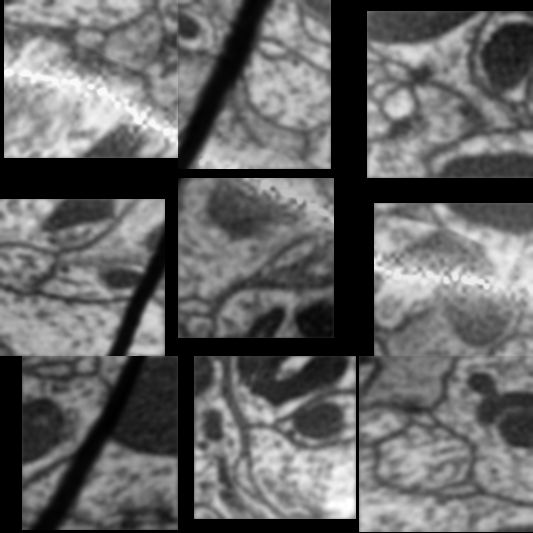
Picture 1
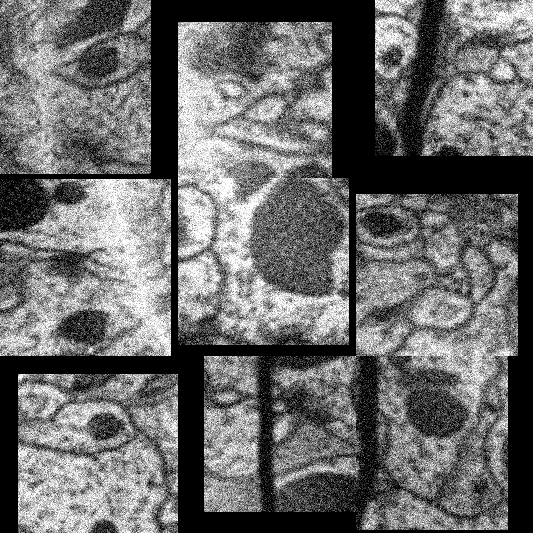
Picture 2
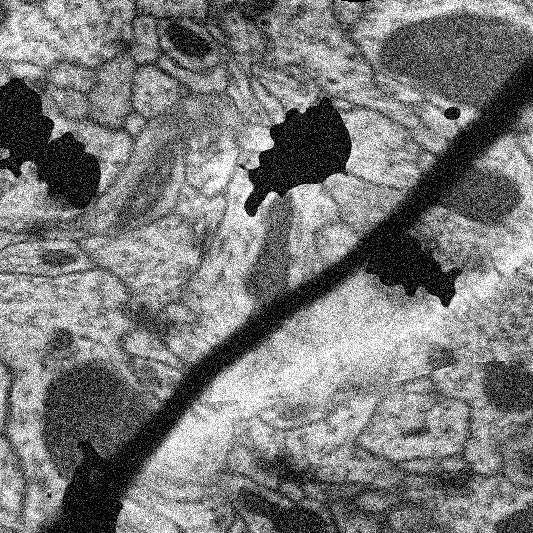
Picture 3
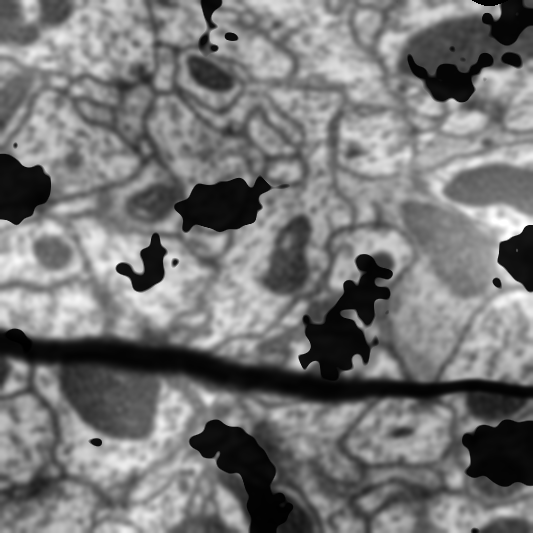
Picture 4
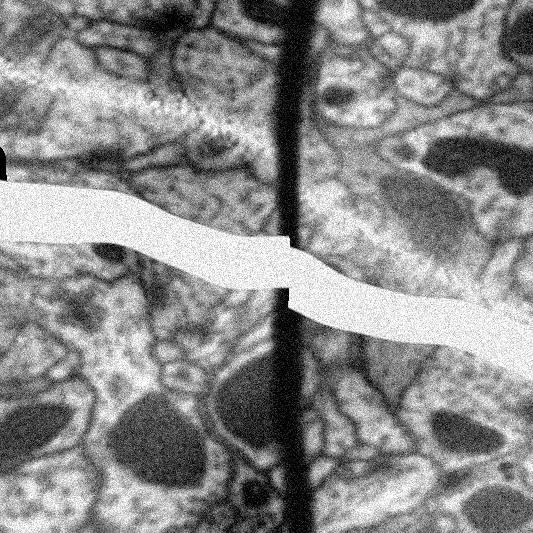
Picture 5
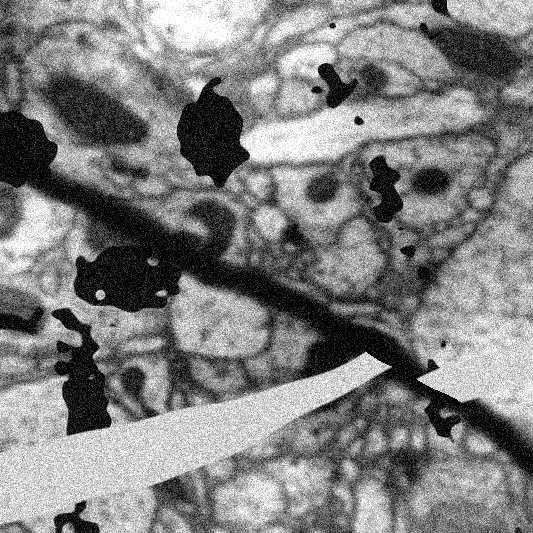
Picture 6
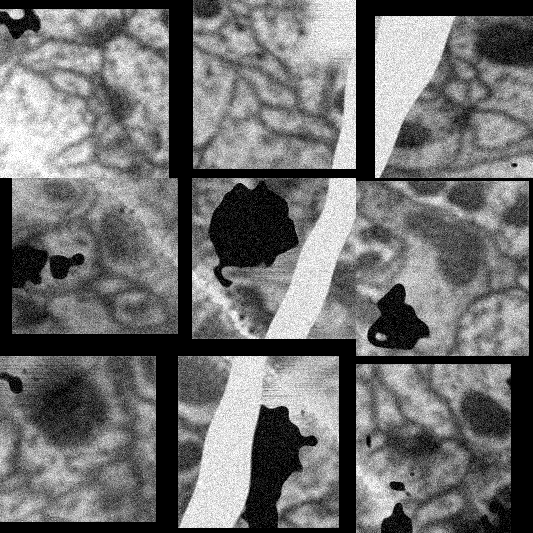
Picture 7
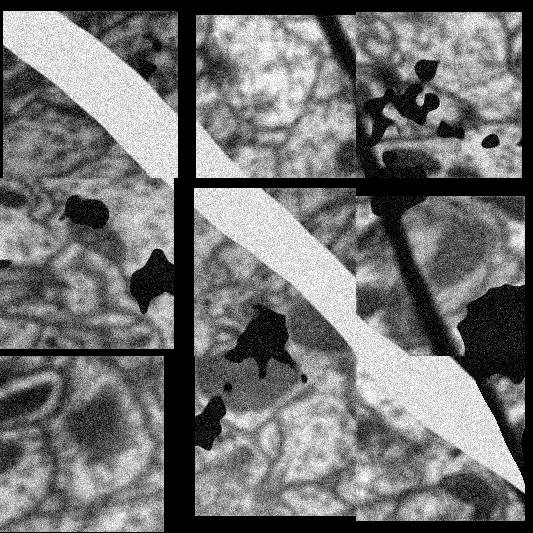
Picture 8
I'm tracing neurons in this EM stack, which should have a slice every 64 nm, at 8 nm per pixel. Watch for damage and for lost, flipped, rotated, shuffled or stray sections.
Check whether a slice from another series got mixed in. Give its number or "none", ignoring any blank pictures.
6

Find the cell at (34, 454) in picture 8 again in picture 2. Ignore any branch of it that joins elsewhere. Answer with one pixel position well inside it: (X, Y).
(186, 295)

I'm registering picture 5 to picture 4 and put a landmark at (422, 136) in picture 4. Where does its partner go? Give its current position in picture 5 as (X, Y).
(398, 81)

